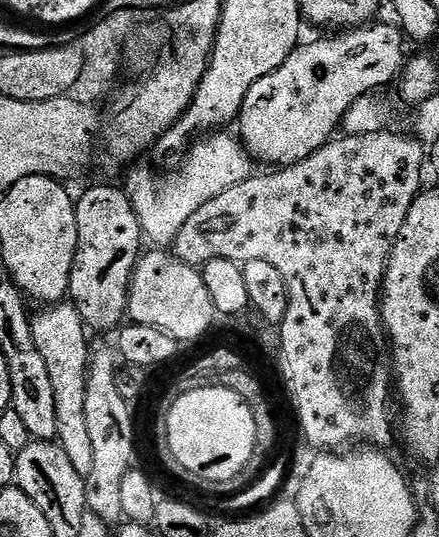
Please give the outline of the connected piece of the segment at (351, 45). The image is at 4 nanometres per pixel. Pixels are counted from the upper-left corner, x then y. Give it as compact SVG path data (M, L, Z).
M379 22L334 34L337 35L334 39L302 42L291 53L291 57L287 57L287 61L283 61L283 65L275 69L275 73L267 73L267 77L259 77L259 81L251 85L241 106L239 135L245 150L258 164L270 163L268 166L273 169L294 167L299 161L311 157L311 153L318 151L338 134L345 114L351 109L351 105L355 105L355 101L372 96L377 93L373 91L387 86L388 83L398 82L407 62L407 36L396 22Z

